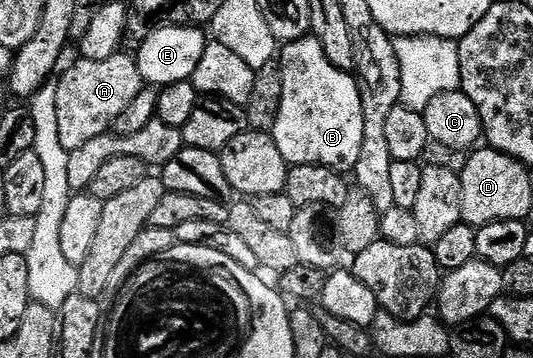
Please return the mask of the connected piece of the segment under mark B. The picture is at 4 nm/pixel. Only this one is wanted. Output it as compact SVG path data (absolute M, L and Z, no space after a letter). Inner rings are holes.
M312 37L292 40L279 51L279 62L283 73L283 101L279 105L279 117L272 129L279 153L292 166L323 165L332 171L352 172L355 161L359 161L359 149L363 146L363 101L361 86L350 72L335 69L323 53L323 45Z

